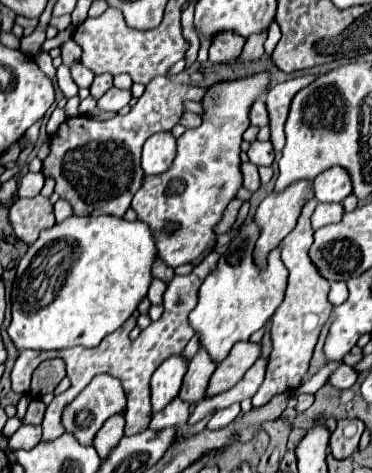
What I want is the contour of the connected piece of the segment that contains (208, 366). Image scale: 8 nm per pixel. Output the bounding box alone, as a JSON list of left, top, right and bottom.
[178,352,216,404]

